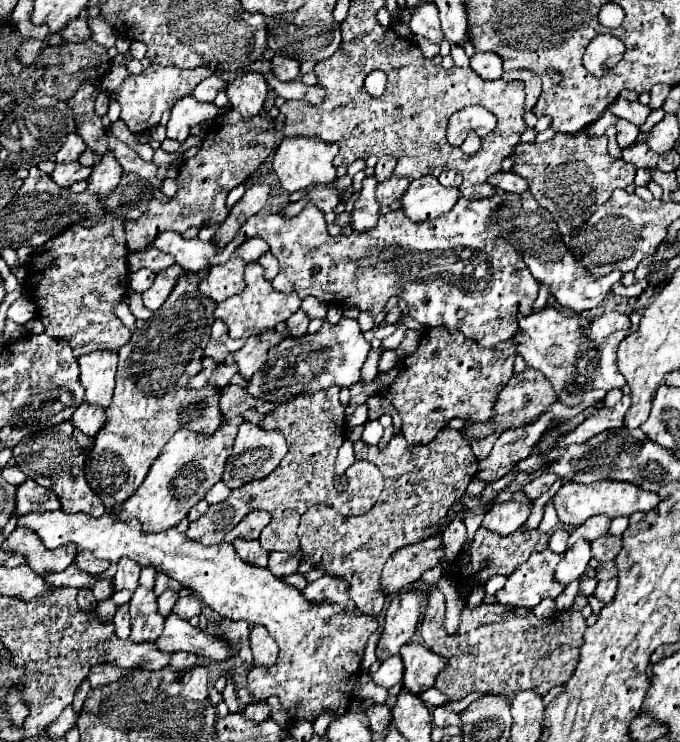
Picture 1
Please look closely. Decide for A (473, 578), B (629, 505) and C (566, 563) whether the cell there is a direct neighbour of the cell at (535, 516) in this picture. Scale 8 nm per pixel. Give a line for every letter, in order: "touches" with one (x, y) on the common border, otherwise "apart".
A: touches (528, 529)
B: touches (556, 491)
C: apart

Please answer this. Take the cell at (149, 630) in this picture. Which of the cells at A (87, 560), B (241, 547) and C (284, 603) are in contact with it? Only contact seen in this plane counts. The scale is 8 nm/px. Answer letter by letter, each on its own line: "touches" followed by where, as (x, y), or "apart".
A: apart
B: apart
C: touches (152, 567)

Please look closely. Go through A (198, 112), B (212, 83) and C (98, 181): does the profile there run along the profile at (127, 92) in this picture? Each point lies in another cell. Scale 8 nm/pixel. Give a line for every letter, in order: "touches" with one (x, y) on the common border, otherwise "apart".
A: touches (179, 98)
B: touches (201, 81)
C: apart

